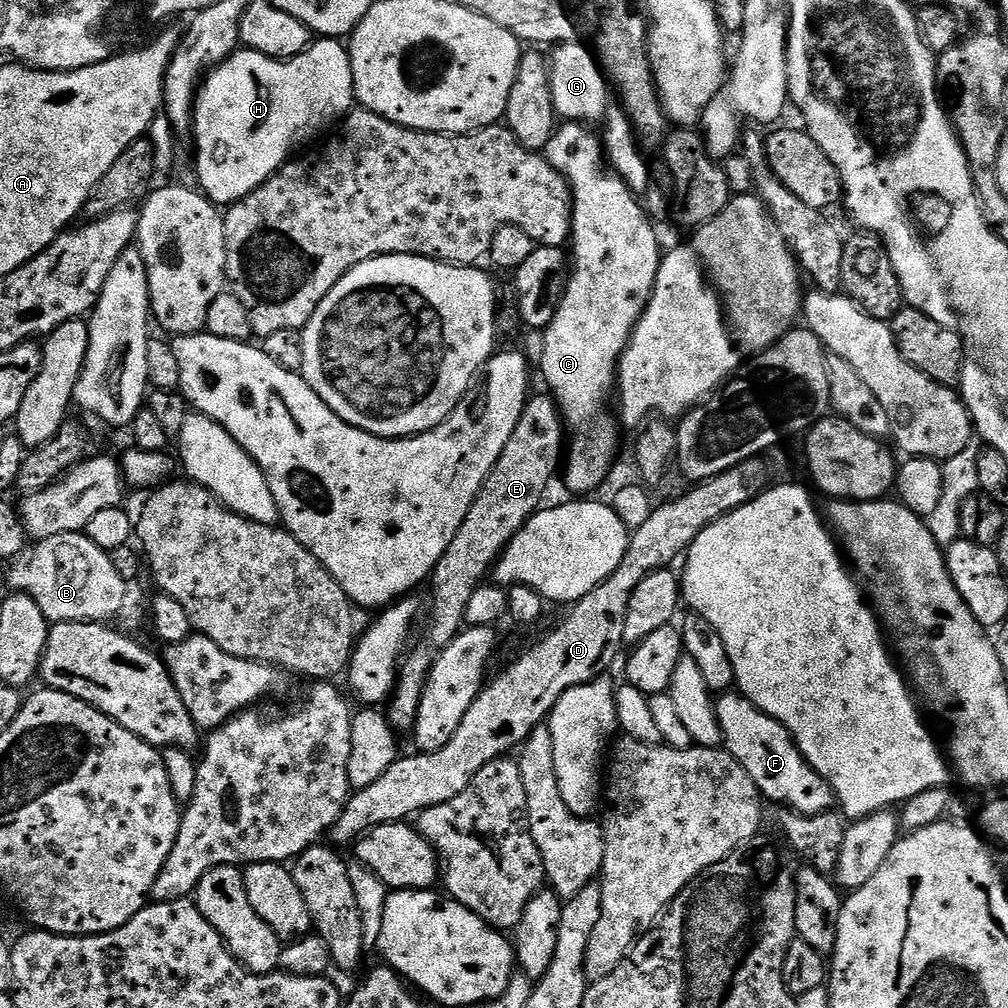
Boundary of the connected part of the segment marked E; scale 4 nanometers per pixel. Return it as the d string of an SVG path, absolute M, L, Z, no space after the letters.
M529 395L522 410L522 418L518 418L518 426L514 426L510 442L506 442L506 450L502 450L494 470L490 470L482 490L478 490L462 526L458 526L454 542L446 546L446 554L442 554L438 566L432 572L432 609L426 612L428 629L424 632L424 641L403 657L395 691L386 704L386 715L397 733L411 733L415 729L422 690L436 660L436 653L450 646L450 642L454 642L456 635L465 627L466 602L470 602L474 590L478 590L489 579L496 561L507 549L509 542L545 503L544 491L552 475L555 472L557 475L561 467L566 452L564 416L551 395L543 395Z

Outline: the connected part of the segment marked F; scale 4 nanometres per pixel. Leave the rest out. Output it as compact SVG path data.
M729 690L717 695L715 702L718 726L722 726L724 735L723 747L738 761L742 770L746 770L746 774L754 778L754 786L765 801L773 800L776 806L791 808L794 812L804 814L820 814L833 807L834 797L831 786L822 778L822 774L818 774L818 770L810 766L810 762L806 762L806 758L800 753L795 740L792 739L792 735L786 730L786 726L782 726L774 718L758 710L758 706L751 704L747 698L740 695L739 691Z

